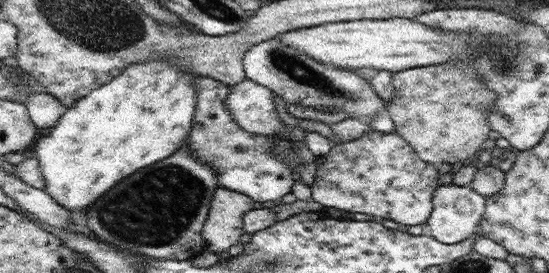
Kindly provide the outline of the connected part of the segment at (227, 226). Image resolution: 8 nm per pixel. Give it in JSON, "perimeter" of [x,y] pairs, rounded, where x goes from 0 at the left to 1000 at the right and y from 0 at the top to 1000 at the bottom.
{"perimeter":[[[393,685],[379,802],[368,832],[368,875],[375,883],[375,919],[412,927],[415,905],[434,897],[434,868],[444,861],[444,788],[463,766],[463,736],[452,714],[419,700],[412,685]]]}

